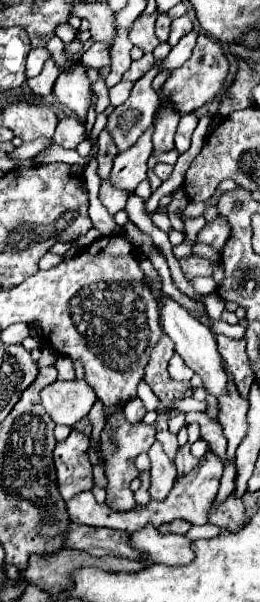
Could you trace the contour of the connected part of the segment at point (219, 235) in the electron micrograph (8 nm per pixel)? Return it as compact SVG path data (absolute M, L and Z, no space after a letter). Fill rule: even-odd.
M215 218L213 222L209 222L201 232L199 232L199 242L211 244L217 252L223 250L223 240L227 240L227 234L231 230L227 230L227 222L223 222L223 218Z

